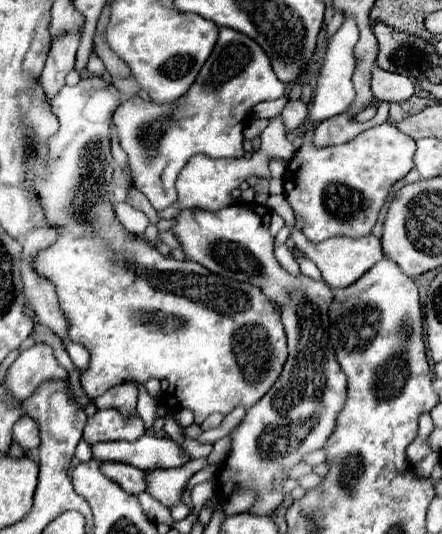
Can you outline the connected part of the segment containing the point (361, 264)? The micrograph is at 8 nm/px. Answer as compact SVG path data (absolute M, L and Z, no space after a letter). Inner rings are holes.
M292 226L292 240L302 254L306 254L310 260L314 260L314 264L322 272L322 280L326 280L332 288L348 288L352 282L356 282L362 274L366 274L376 262L380 262L384 258L380 240L372 234L358 238L358 240L346 238L346 236L336 236L326 242L314 244L314 242L308 242L308 238L304 238L304 234Z

